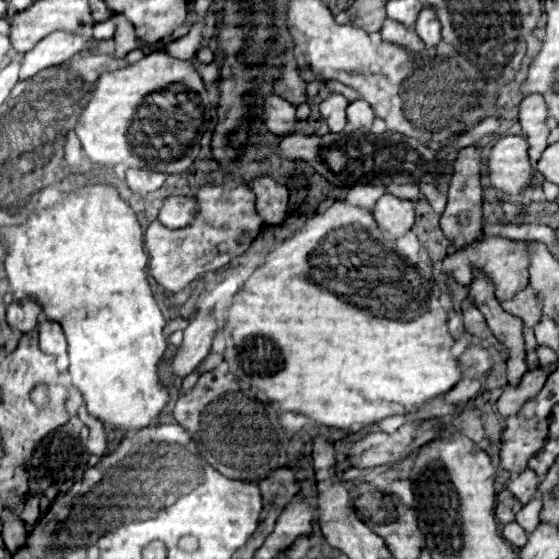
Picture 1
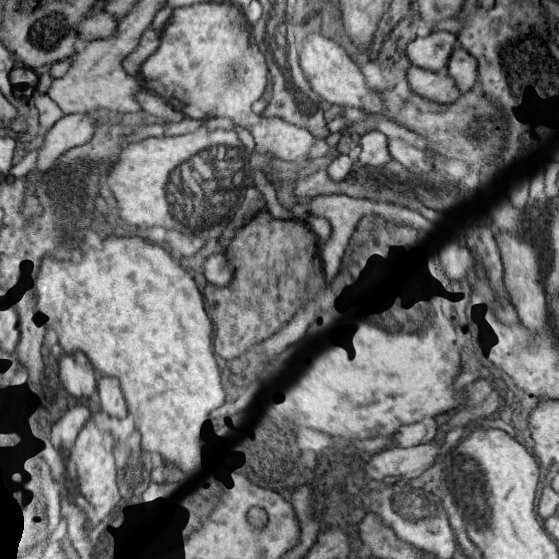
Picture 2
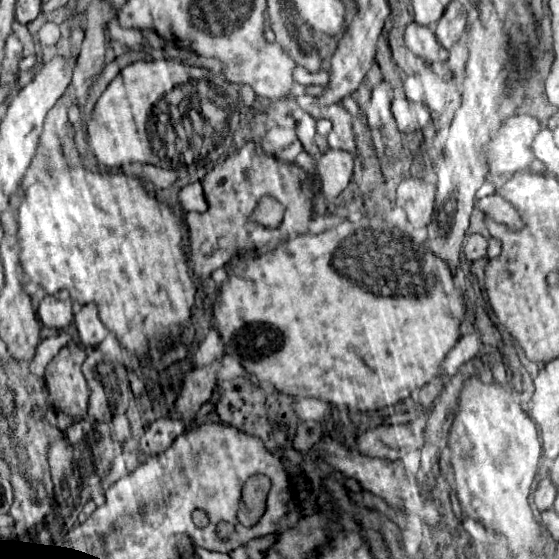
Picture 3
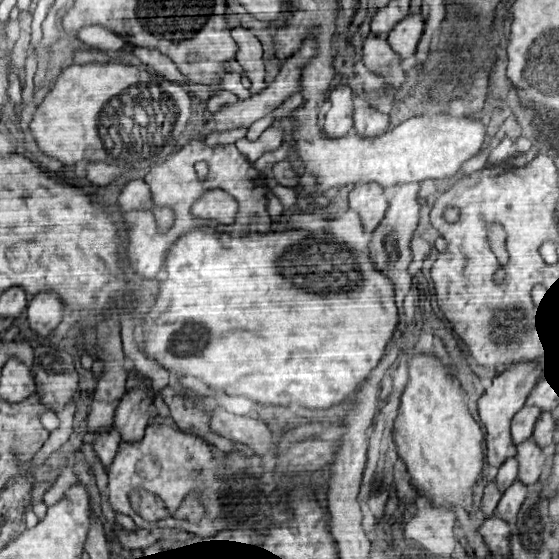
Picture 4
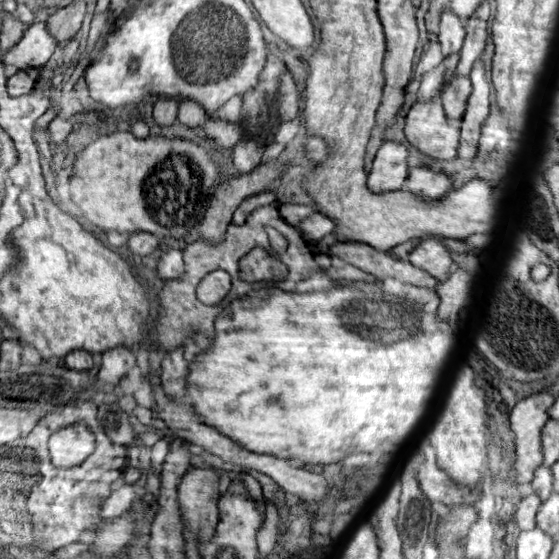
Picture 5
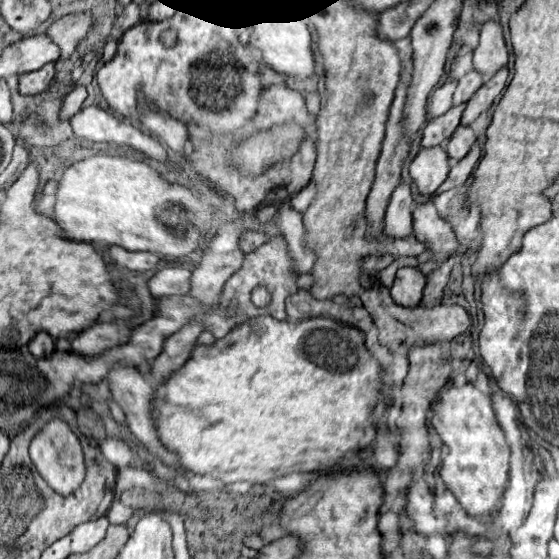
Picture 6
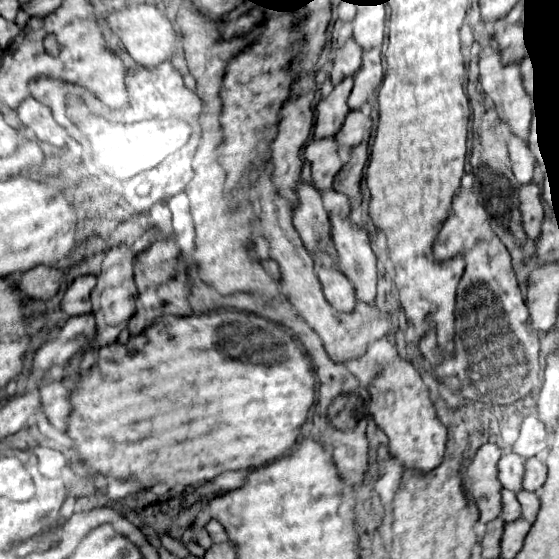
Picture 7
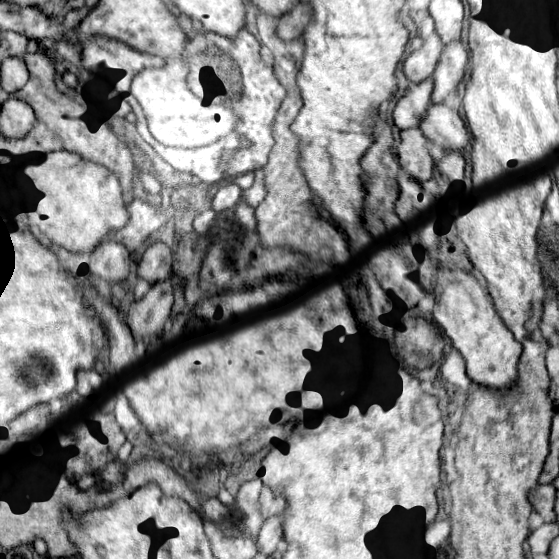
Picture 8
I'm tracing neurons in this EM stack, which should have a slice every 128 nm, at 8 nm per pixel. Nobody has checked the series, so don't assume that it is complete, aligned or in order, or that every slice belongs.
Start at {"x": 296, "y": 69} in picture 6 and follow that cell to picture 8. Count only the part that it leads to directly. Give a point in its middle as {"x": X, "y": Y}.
{"x": 219, "y": 7}

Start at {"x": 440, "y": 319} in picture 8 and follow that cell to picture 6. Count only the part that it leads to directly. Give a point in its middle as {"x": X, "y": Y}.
{"x": 476, "y": 468}

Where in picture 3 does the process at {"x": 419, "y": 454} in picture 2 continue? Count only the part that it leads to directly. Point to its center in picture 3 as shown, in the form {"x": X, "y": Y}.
{"x": 381, "y": 443}

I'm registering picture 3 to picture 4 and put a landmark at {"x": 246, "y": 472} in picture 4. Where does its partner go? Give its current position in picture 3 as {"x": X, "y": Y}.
{"x": 296, "y": 472}

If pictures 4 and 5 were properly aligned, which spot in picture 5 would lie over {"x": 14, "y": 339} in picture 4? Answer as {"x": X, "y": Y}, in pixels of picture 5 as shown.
{"x": 79, "y": 403}

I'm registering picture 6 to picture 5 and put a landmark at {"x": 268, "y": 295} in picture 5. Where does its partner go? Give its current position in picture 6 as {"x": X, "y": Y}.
{"x": 272, "y": 321}

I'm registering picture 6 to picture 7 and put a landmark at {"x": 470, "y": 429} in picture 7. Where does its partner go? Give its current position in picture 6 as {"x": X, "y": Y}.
{"x": 528, "y": 461}

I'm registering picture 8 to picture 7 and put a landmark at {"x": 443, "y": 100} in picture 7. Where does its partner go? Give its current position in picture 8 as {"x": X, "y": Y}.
{"x": 533, "y": 59}

